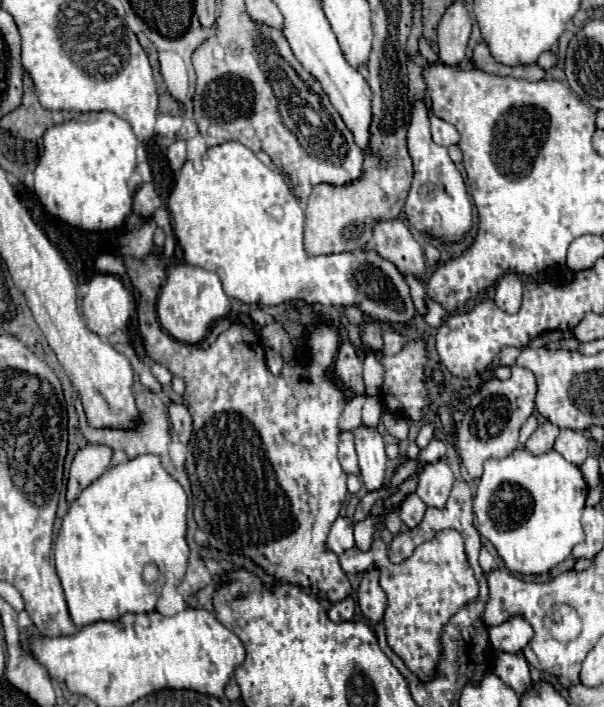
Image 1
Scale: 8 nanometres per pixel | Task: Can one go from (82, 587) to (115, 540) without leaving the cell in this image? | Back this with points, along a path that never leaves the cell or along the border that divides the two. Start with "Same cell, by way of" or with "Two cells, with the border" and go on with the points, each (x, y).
Same cell, by way of (93, 576)

